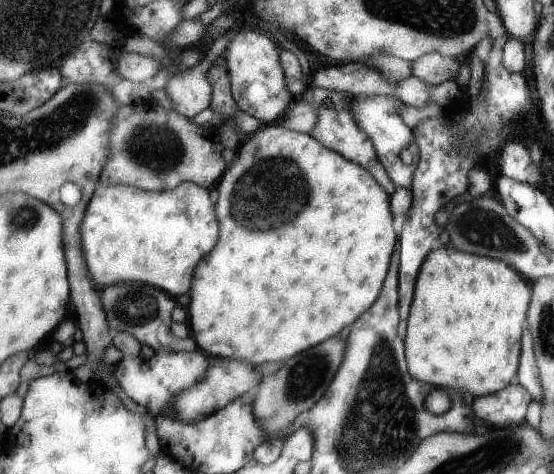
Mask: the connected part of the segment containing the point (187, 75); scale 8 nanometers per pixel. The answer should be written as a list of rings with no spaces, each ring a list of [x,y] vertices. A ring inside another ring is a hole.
[[[231,29],[219,36],[195,66],[185,70],[181,68],[166,82],[163,89],[171,102],[171,110],[190,119],[212,107],[213,88],[208,72],[224,54],[234,34]]]

